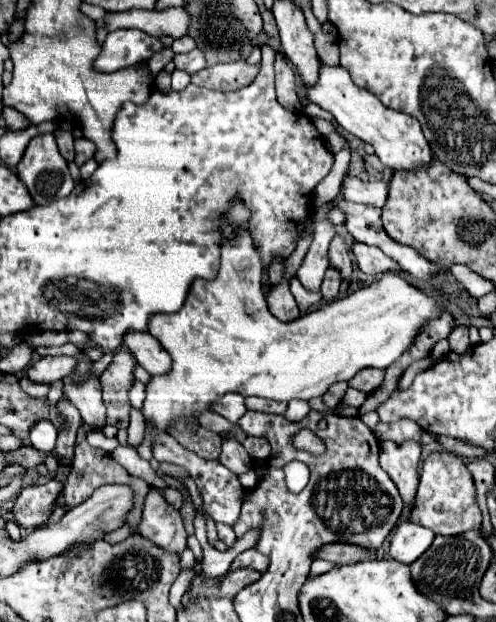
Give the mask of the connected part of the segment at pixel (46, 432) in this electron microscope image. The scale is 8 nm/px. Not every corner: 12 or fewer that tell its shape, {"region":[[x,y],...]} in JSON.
{"region":[[41,422],[33,426],[31,446],[49,452],[57,430]]}

